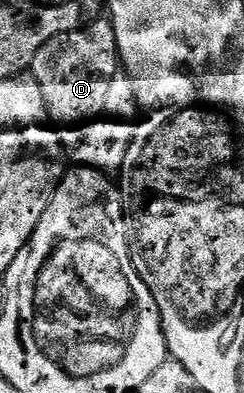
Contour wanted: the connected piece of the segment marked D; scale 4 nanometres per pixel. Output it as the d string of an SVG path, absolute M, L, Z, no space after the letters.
M102 18L83 26L83 30L71 30L51 38L35 54L31 75L39 90L43 90L43 102L47 102L49 119L62 129L72 124L88 125L104 113L107 106L107 86L119 70L117 39L112 19Z

